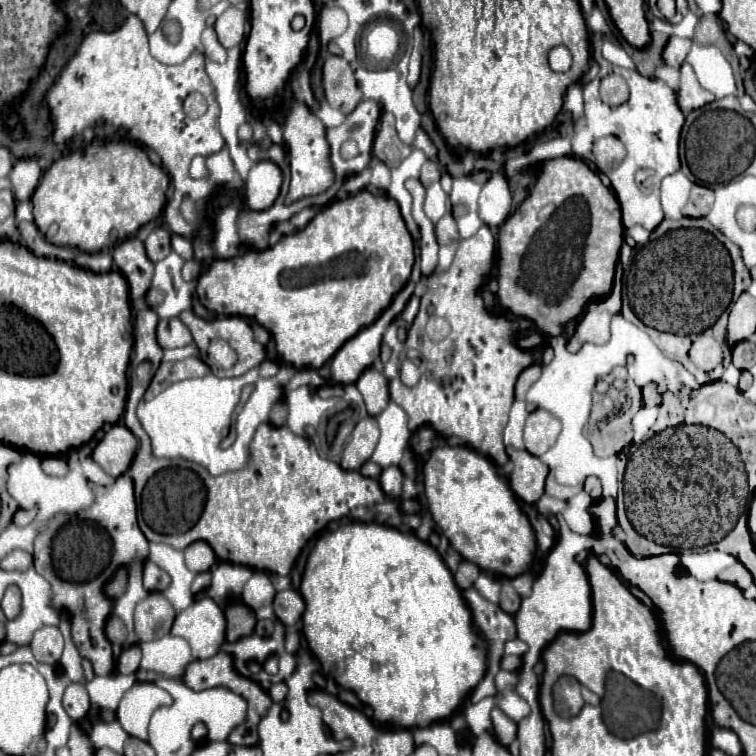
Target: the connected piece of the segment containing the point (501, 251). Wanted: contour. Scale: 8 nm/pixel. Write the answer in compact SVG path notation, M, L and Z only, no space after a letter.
M560 157L546 161L538 171L538 181L530 197L522 203L522 217L508 217L498 231L498 293L496 301L502 309L516 317L532 321L532 329L518 337L520 349L540 349L548 337L562 335L566 325L582 315L594 299L604 299L612 289L614 269L624 243L622 213L616 195L600 181L600 177L576 157Z

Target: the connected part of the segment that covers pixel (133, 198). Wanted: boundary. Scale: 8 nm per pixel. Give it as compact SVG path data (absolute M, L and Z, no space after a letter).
M124 141L92 143L82 151L58 159L42 177L38 189L32 195L34 223L52 245L68 245L86 253L98 253L102 247L112 245L112 231L116 231L116 239L122 241L126 237L132 237L142 225L156 219L166 203L168 183L170 179L166 177L162 167L154 165L140 147Z

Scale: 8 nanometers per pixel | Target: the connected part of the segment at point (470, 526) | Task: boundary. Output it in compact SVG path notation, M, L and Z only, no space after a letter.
M446 445L430 453L422 473L432 519L462 559L478 565L482 571L510 579L530 569L536 553L534 529L508 481L488 457L470 447Z

